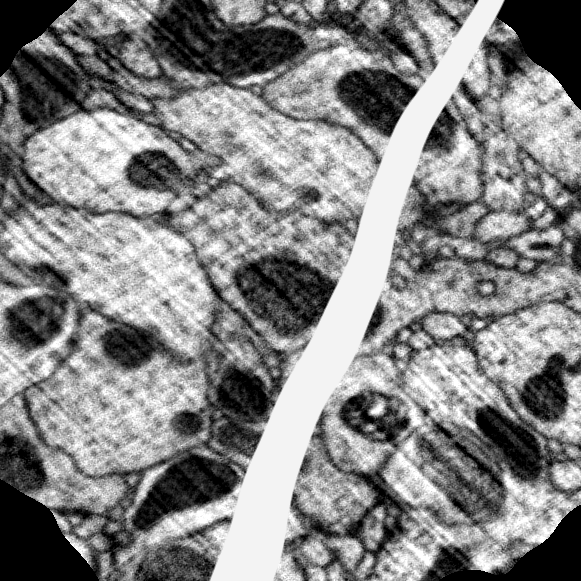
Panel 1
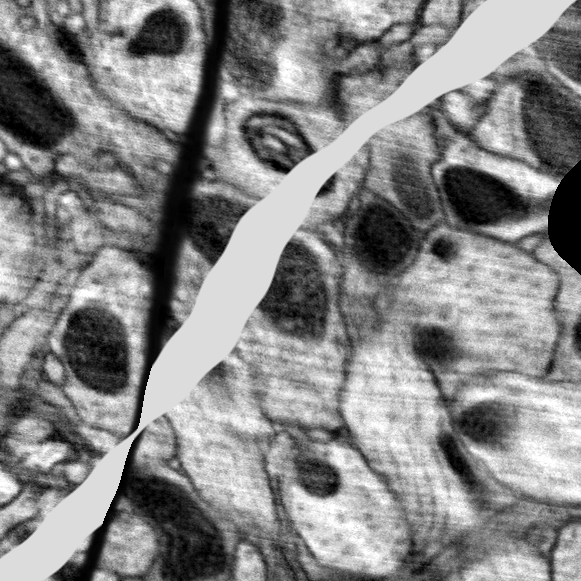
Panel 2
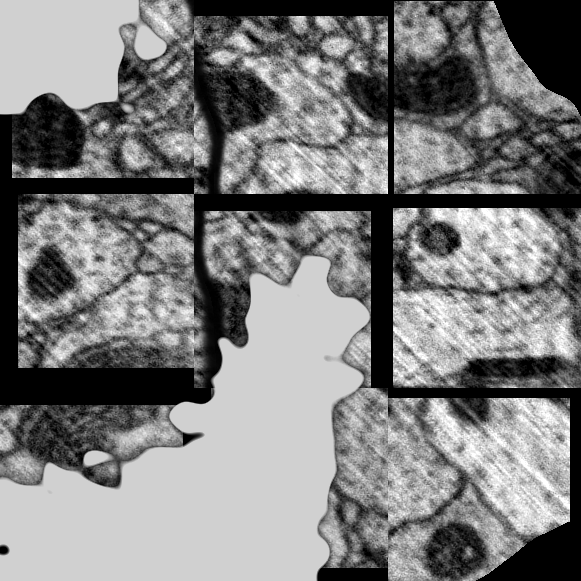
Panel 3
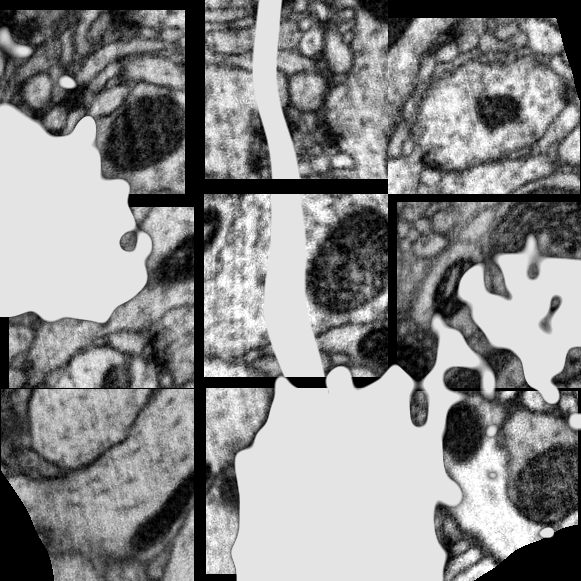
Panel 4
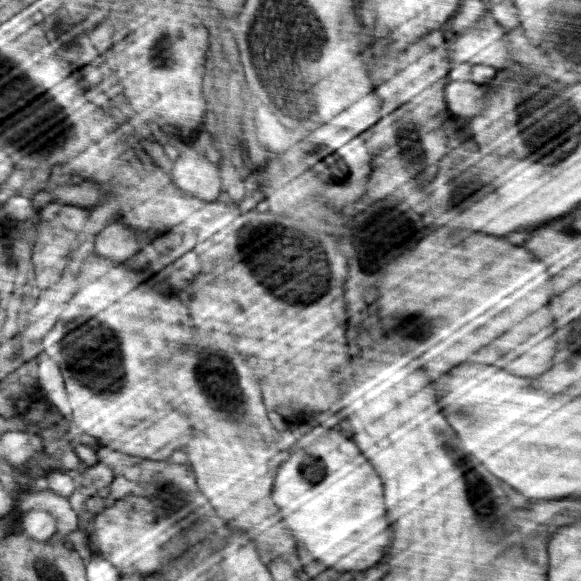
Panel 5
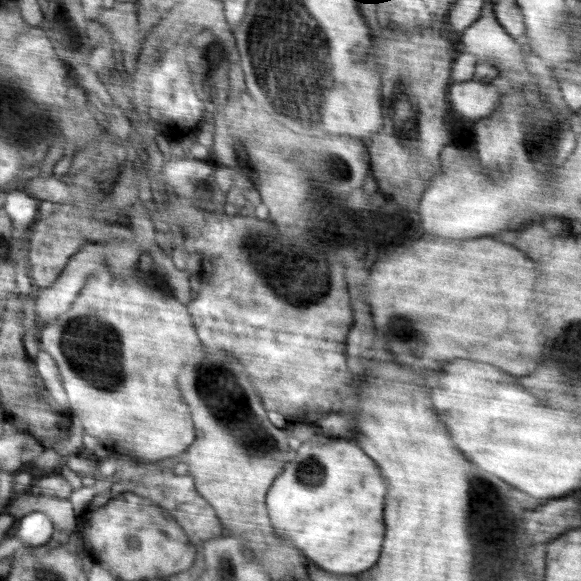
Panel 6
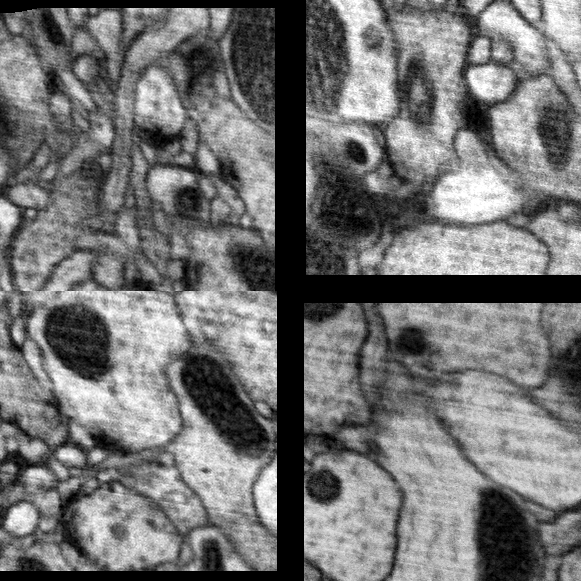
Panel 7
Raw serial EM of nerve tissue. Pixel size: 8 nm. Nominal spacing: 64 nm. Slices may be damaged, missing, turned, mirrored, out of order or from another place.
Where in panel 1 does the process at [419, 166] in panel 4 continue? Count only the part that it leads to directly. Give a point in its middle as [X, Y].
[447, 327]

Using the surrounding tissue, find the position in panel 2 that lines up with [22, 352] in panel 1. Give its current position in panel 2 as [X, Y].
[522, 408]

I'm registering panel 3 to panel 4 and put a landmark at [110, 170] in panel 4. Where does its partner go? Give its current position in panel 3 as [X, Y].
[276, 105]

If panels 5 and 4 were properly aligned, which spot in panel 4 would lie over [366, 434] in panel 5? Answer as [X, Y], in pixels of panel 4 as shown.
[159, 410]

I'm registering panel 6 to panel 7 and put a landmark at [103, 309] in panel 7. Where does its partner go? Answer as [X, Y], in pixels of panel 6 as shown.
[117, 320]

